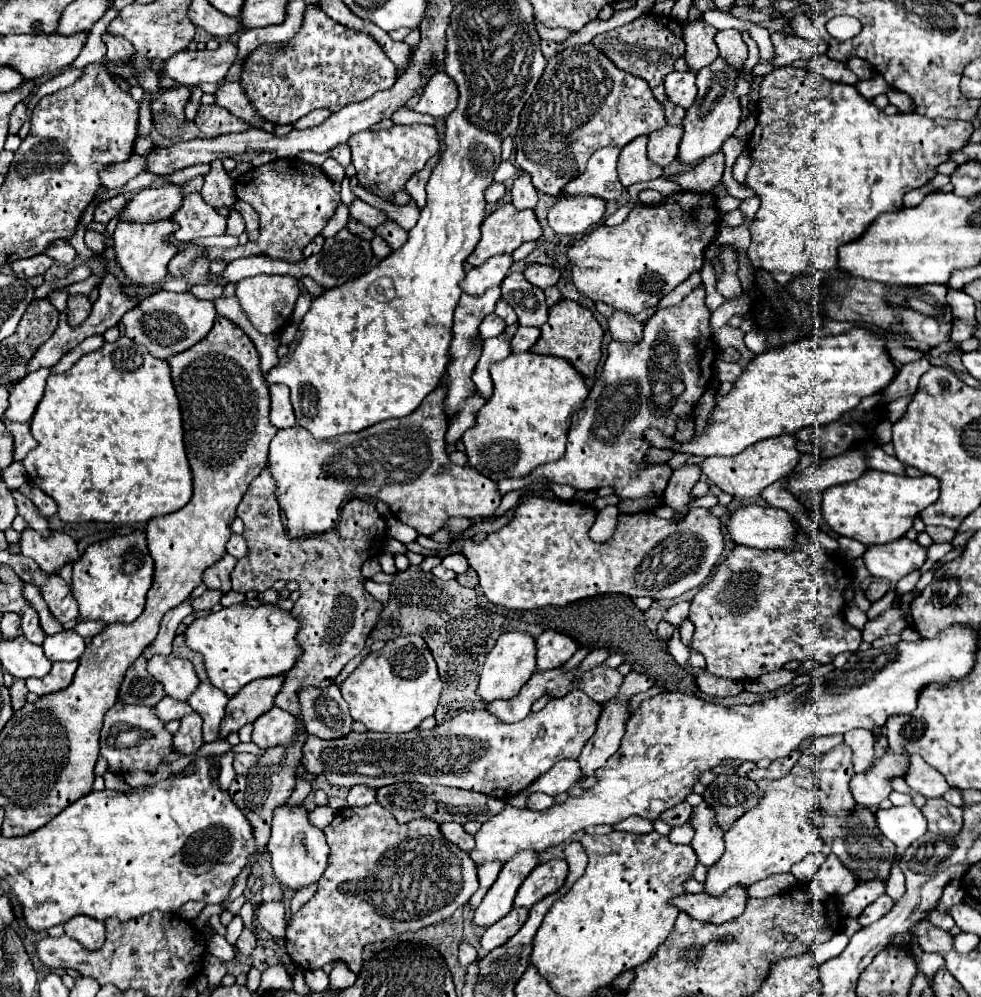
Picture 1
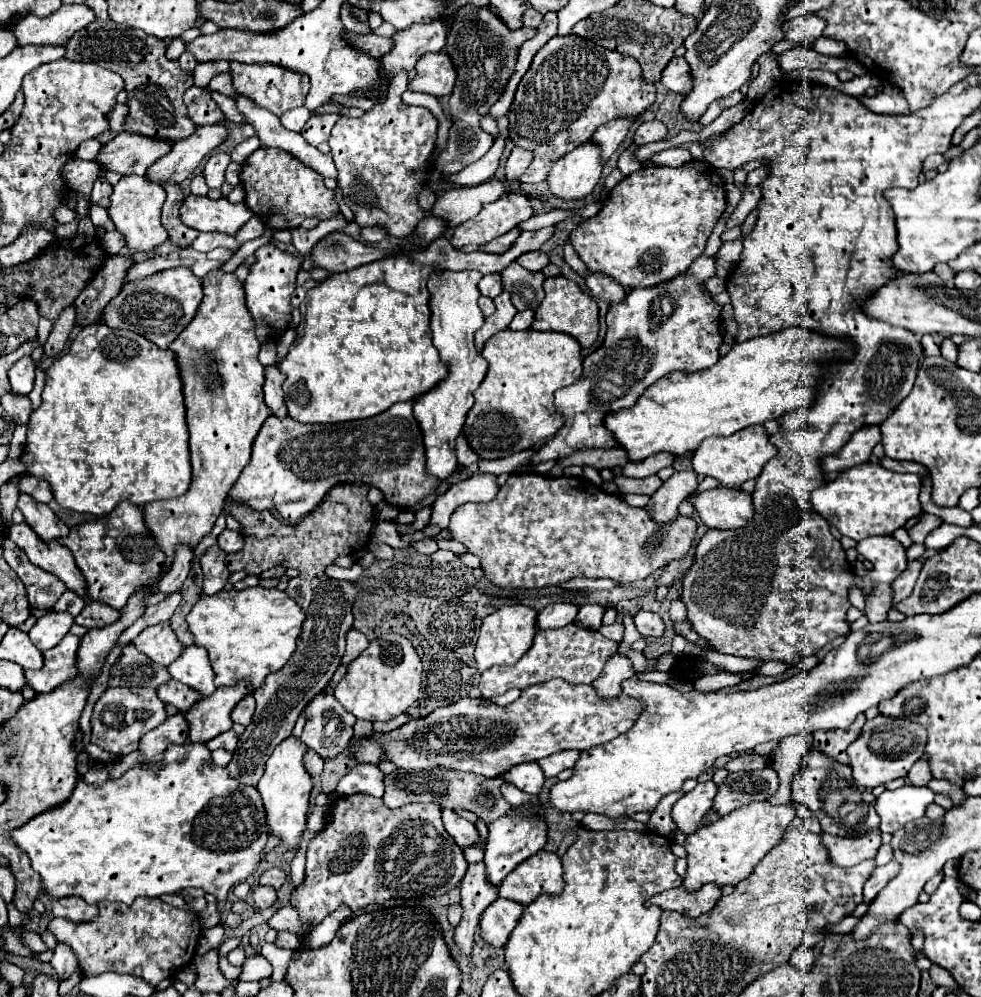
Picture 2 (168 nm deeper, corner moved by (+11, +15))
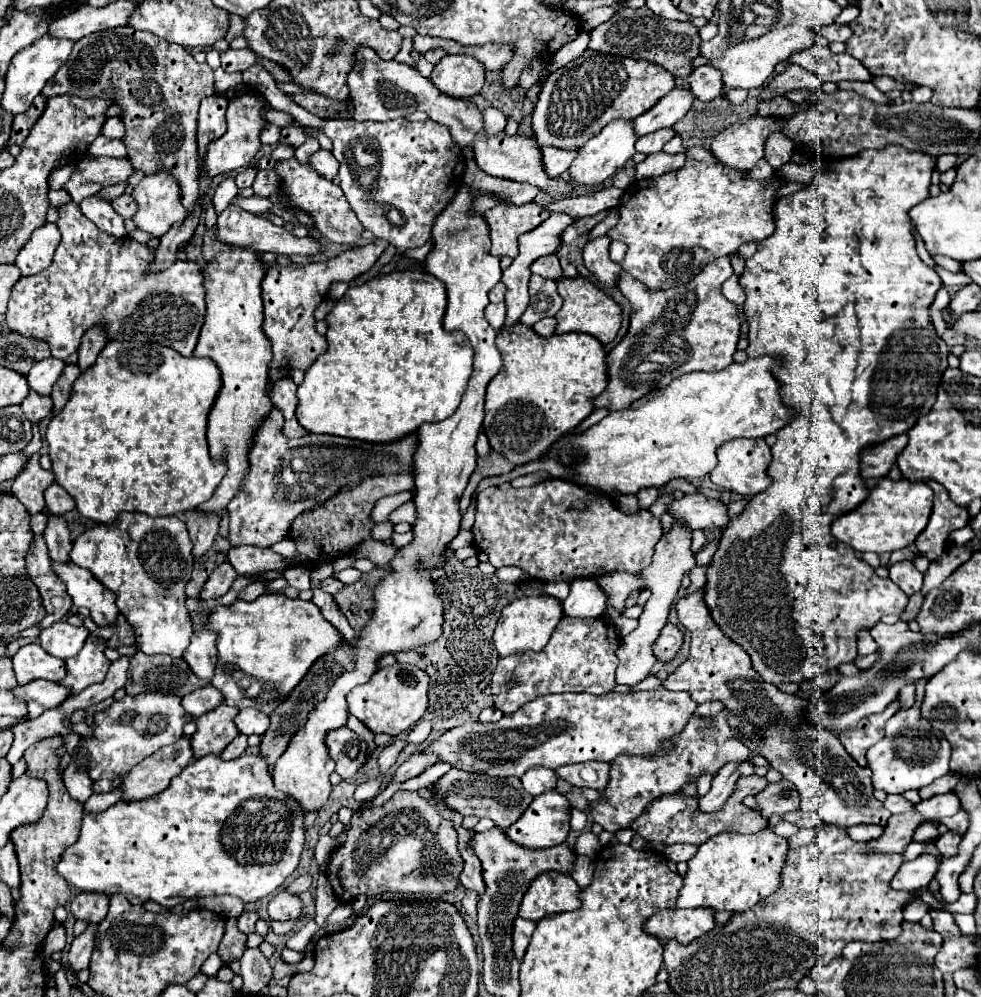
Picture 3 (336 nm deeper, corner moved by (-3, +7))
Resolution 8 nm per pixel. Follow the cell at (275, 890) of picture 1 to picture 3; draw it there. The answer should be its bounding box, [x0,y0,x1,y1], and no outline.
[287,875,311,895]

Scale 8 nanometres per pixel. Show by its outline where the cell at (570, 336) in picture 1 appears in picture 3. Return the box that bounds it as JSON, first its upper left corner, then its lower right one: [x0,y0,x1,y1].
[555,275,621,345]

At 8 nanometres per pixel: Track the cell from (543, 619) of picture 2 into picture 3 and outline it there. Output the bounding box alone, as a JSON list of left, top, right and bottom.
[563,579,605,619]

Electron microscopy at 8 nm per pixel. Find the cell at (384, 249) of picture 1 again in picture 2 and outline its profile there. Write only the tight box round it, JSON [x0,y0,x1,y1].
[233,95,337,179]

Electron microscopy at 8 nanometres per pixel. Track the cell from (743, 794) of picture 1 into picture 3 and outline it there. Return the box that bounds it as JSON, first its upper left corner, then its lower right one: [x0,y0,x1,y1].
[755,779,799,819]

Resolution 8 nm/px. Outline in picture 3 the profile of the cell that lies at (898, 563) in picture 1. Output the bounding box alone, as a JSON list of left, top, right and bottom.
[889,561,923,597]

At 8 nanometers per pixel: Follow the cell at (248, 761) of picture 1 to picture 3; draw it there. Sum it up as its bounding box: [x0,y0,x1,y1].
[221,735,247,761]

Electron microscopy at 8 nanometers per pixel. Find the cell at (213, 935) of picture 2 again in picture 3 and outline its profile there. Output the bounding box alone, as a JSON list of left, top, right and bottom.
[201,953,221,977]

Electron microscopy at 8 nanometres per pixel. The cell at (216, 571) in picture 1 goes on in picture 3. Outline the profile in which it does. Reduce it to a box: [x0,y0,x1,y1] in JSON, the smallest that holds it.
[199,561,237,599]

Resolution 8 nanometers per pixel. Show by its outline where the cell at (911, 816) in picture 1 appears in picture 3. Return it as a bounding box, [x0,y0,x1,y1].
[915,791,961,819]

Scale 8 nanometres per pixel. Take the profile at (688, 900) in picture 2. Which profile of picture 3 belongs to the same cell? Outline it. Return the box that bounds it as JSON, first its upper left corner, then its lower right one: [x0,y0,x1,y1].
[643,909,715,945]

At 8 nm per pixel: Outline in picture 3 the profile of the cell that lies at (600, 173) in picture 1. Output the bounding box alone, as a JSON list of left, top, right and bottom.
[635,89,695,135]

